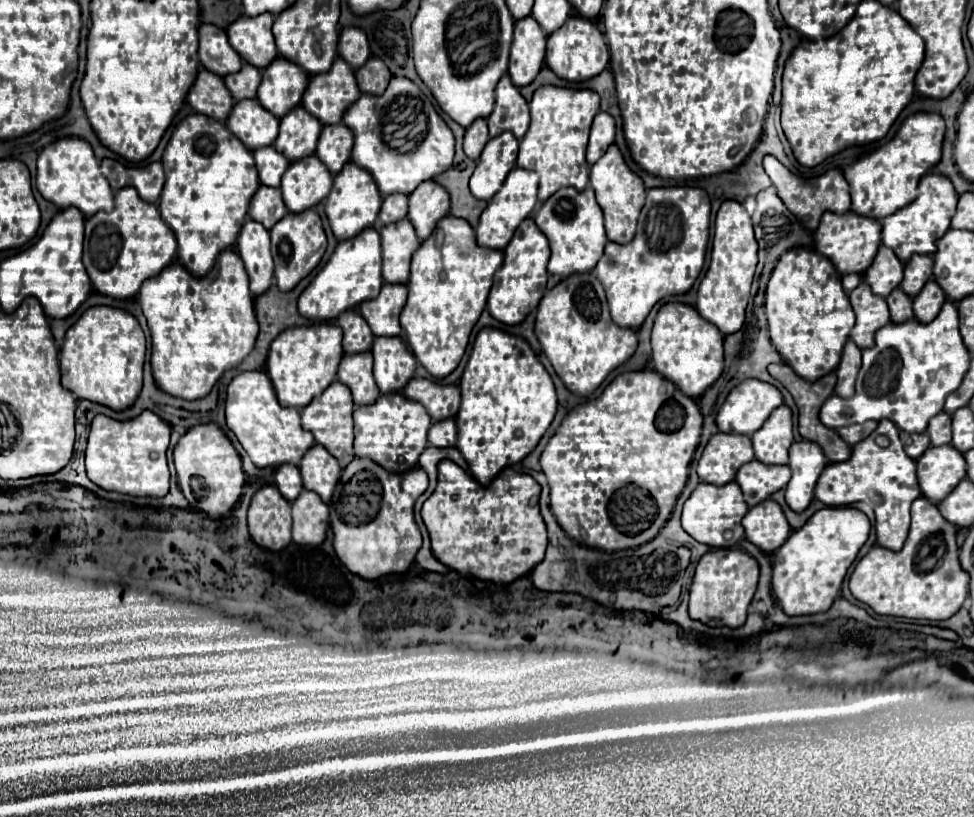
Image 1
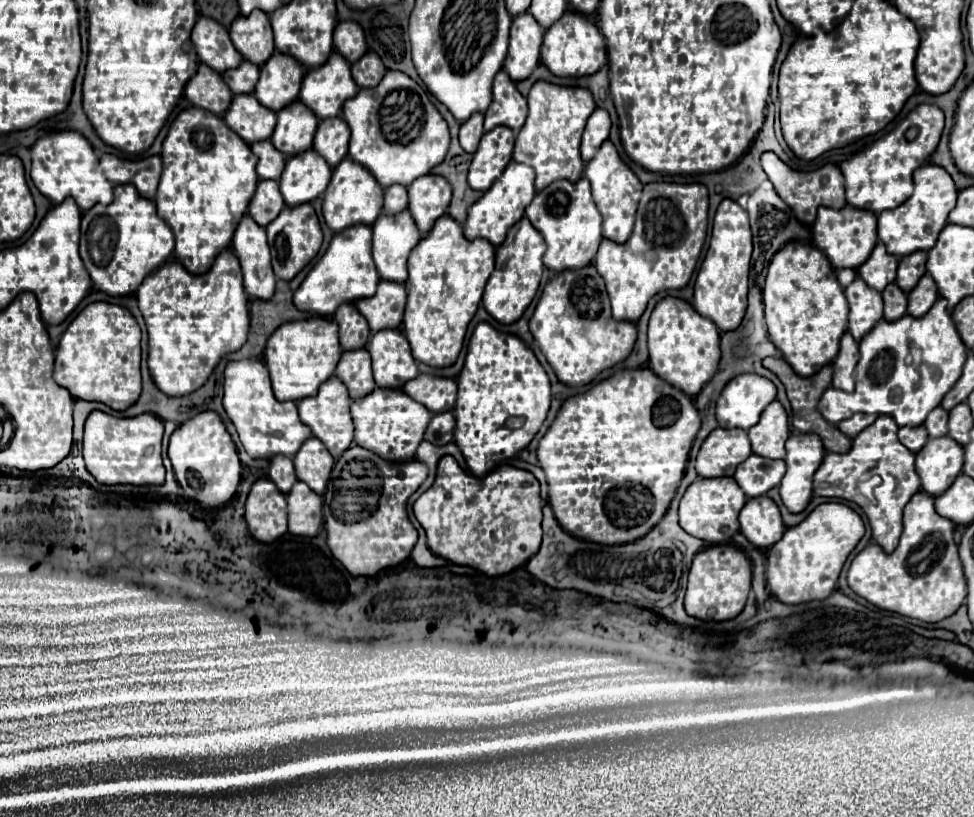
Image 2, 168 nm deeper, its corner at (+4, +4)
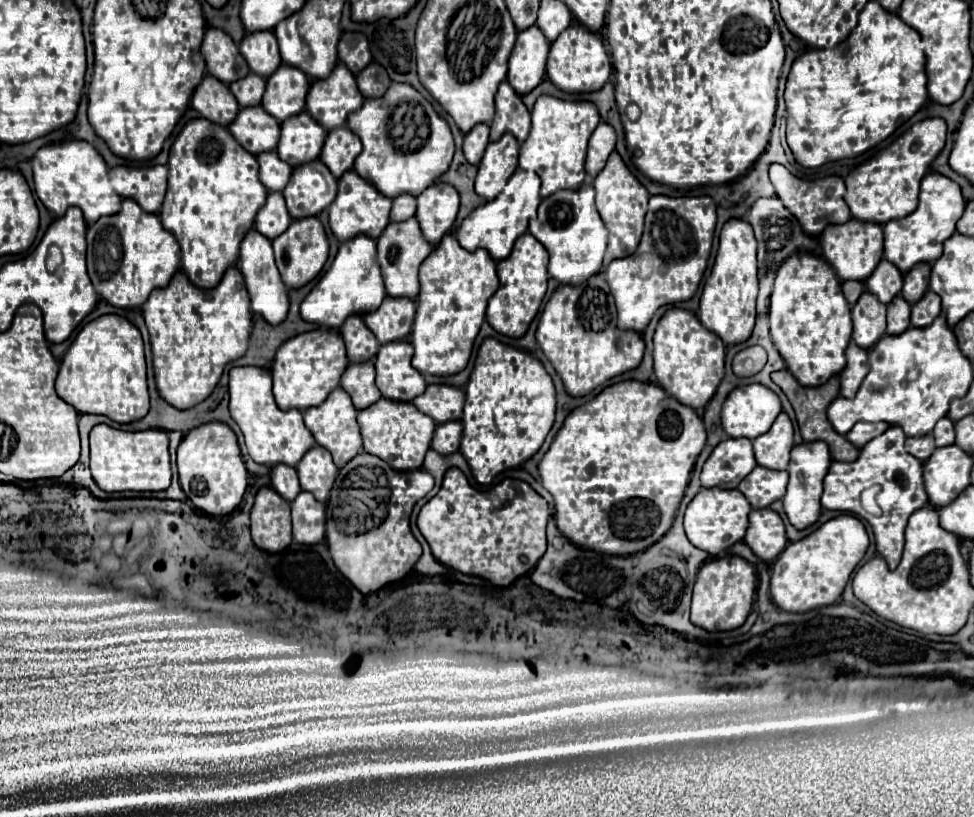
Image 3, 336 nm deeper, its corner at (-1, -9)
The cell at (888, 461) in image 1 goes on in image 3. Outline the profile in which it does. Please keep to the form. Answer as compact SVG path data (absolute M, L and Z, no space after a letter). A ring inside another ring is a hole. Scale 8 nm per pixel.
M889 426L881 436L873 438L869 444L865 444L865 448L861 448L859 458L855 462L831 462L829 474L825 476L823 496L820 500L823 509L851 512L867 520L873 526L877 552L887 560L891 570L895 570L901 560L901 552L905 544L903 532L905 532L909 516L927 504L927 492L923 486L923 476L921 476L923 464L921 460L905 452L903 444L905 444L903 430L899 426ZM873 484L881 486L879 506L883 514L879 518L873 514L867 514L859 502L859 494Z

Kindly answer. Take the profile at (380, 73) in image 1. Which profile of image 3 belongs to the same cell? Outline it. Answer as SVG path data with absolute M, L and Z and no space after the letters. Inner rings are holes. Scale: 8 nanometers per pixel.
M371 62L369 68L365 68L357 74L357 86L365 98L381 98L387 92L389 84L391 84L391 80L389 80L385 68L377 62Z

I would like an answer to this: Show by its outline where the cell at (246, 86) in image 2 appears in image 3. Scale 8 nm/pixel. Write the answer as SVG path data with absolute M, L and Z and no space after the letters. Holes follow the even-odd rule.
M249 72L245 78L229 84L229 88L241 108L257 106L257 104L261 104L261 96L265 92L265 78Z

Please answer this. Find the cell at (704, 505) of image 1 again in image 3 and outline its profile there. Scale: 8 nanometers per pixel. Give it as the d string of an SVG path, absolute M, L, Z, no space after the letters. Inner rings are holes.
M701 488L701 492L691 500L689 508L685 510L685 534L695 548L705 550L711 556L719 556L721 552L729 550L735 542L743 540L749 512L751 506L739 490Z

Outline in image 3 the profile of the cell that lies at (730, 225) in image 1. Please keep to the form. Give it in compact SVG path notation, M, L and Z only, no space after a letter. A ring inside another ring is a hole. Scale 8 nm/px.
M731 218L725 222L719 236L719 250L711 276L705 280L701 292L699 320L705 328L721 336L725 344L745 342L755 324L755 298L757 298L757 240L749 222Z

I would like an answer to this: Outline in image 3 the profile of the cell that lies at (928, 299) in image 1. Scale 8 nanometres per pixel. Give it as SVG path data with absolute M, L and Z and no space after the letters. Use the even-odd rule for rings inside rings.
M927 290L925 296L917 304L913 304L911 326L925 328L939 316L939 312L941 312L941 298L933 290Z

